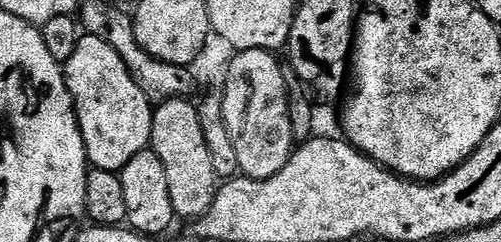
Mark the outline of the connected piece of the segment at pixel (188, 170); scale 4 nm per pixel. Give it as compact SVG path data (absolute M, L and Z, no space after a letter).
M173 98L154 106L154 119L150 133L150 146L160 156L164 172L168 172L168 192L172 196L172 208L179 219L193 220L210 207L220 179L212 168L212 152L208 152L208 140L204 140L204 128L200 128L198 106L186 98Z

